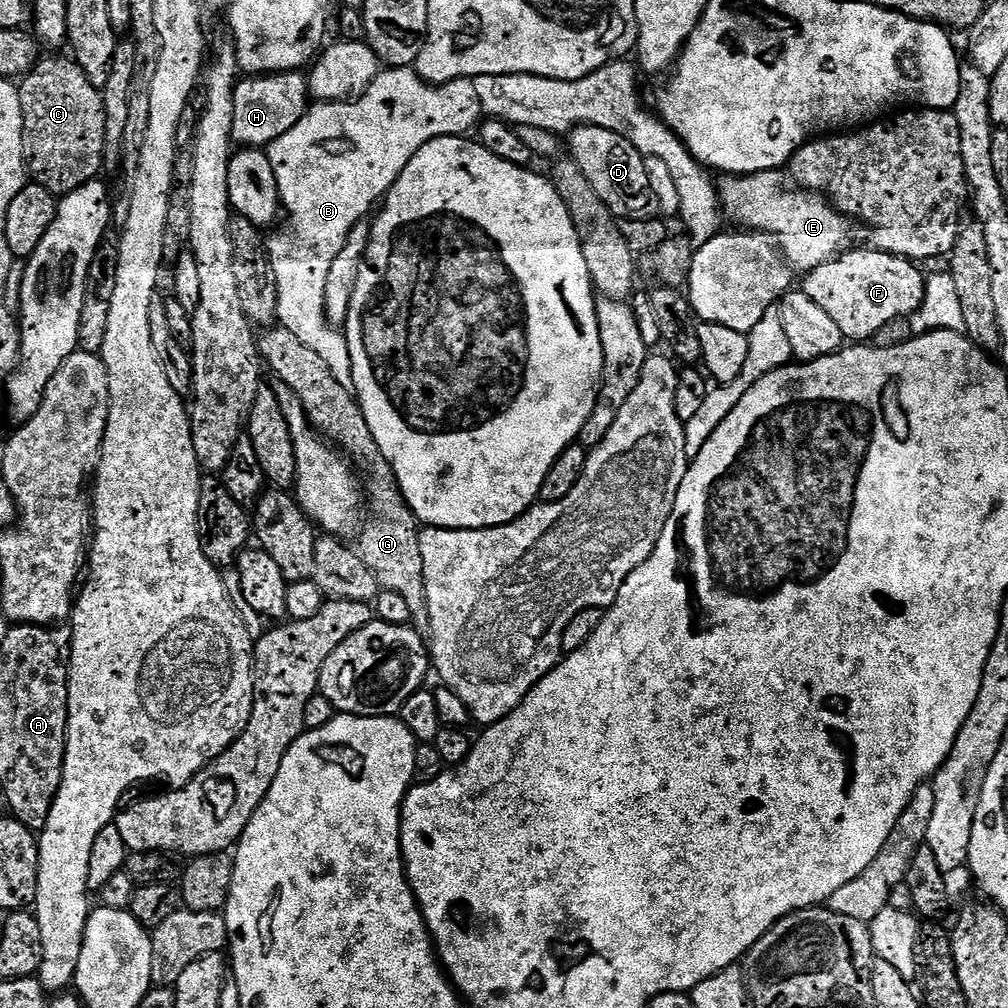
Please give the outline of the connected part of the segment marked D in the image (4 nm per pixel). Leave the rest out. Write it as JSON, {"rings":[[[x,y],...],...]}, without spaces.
{"rings":[[[579,124],[567,133],[566,148],[567,151],[569,148],[571,158],[582,168],[598,198],[617,217],[632,216],[635,220],[647,220],[657,215],[656,199],[650,190],[650,178],[646,178],[645,157],[625,136],[614,134],[602,126]]]}

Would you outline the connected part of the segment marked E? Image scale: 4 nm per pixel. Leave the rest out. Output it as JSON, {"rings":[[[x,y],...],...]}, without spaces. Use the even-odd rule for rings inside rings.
{"rings":[[[783,171],[774,172],[755,172],[753,176],[734,176],[731,174],[723,177],[724,181],[718,184],[718,204],[724,212],[733,220],[733,225],[739,226],[744,230],[753,232],[765,232],[773,237],[779,245],[779,249],[784,258],[788,261],[797,273],[807,274],[830,262],[841,252],[849,251],[852,240],[853,221],[845,216],[843,212],[832,207],[825,197],[799,187],[787,188],[784,185]]]}

